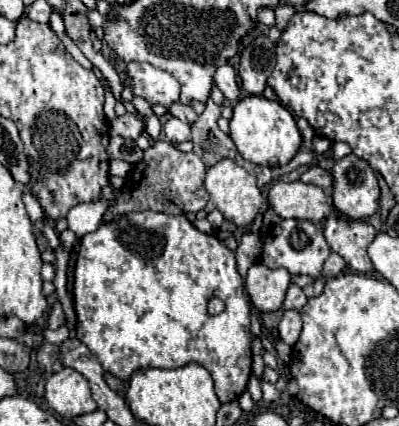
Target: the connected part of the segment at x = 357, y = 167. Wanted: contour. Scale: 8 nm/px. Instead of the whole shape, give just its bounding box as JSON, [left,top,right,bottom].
[332,153,380,221]

